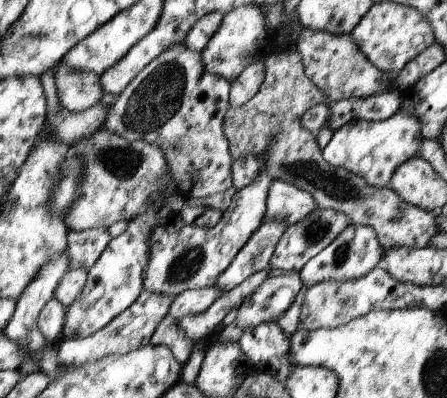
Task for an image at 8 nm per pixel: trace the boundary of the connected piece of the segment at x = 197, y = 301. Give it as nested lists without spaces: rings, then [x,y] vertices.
[[[219,286],[186,290],[184,294],[173,297],[174,301],[170,313],[175,321],[190,314],[199,314],[211,308],[223,295],[224,291]]]

